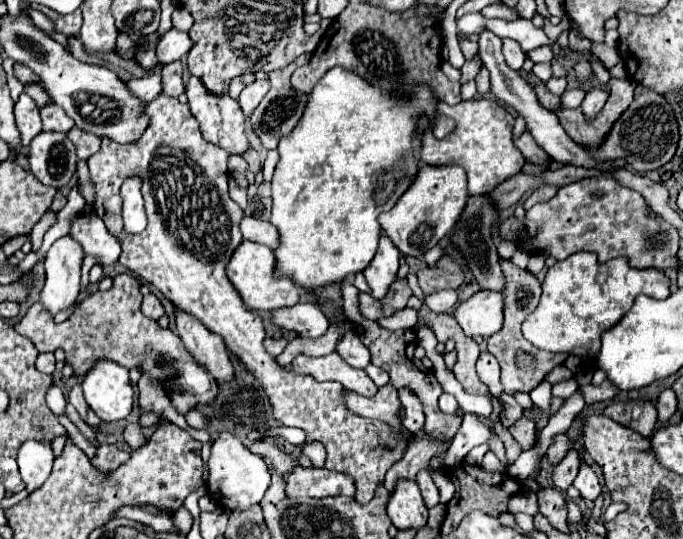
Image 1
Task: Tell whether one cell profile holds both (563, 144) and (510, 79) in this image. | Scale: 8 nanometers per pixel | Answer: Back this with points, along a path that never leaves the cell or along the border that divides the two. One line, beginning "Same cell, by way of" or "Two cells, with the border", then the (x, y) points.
Same cell, by way of (538, 117)

